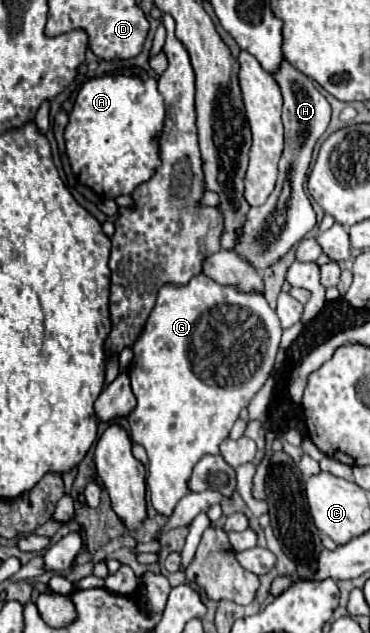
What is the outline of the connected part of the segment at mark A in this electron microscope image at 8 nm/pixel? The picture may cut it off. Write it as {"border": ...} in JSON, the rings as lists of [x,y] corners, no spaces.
{"border":[[[103,75],[89,79],[79,89],[73,111],[69,113],[69,123],[65,127],[67,157],[79,183],[91,187],[103,199],[131,195],[139,185],[147,183],[161,165],[157,139],[163,133],[165,117],[167,117],[165,101],[153,77],[141,79],[139,75]]]}

